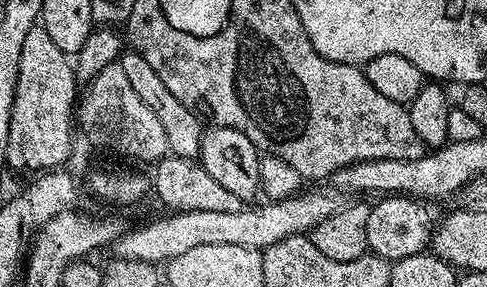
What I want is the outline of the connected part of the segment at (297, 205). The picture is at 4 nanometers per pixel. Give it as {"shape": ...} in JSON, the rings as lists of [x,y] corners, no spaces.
{"shape":[[[319,193],[316,197],[300,196],[290,201],[267,201],[260,209],[245,207],[241,211],[171,211],[163,215],[167,217],[160,221],[151,221],[140,229],[125,231],[116,239],[113,253],[121,259],[137,259],[158,266],[185,255],[185,251],[190,251],[192,247],[213,247],[217,243],[233,243],[233,247],[262,251],[273,243],[281,243],[281,239],[310,234],[311,229],[321,223],[321,219],[329,219],[329,215],[343,208],[344,198],[331,193]]]}

